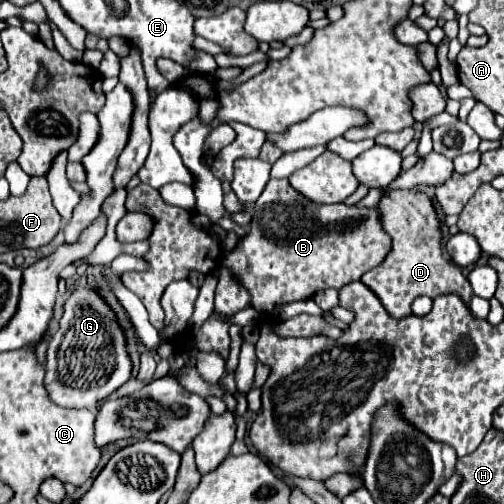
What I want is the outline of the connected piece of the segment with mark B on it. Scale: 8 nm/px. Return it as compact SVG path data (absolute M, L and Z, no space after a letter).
M271 178L263 194L251 210L249 232L237 242L231 252L223 254L221 266L225 266L231 276L251 294L251 306L261 314L271 314L279 304L307 300L315 292L325 288L341 288L353 280L359 280L367 270L379 266L383 258L391 252L391 238L383 232L381 214L377 206L357 208L345 204L315 204L295 192L287 178Z

